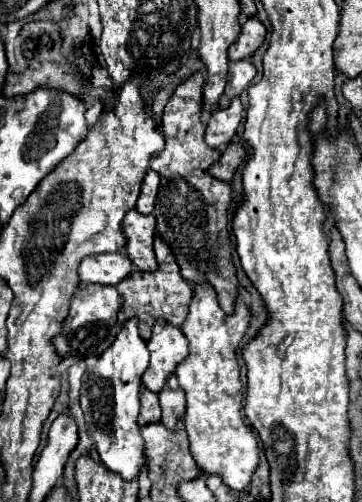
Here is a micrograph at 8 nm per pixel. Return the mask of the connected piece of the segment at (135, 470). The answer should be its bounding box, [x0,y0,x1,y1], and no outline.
[80,318,150,480]

